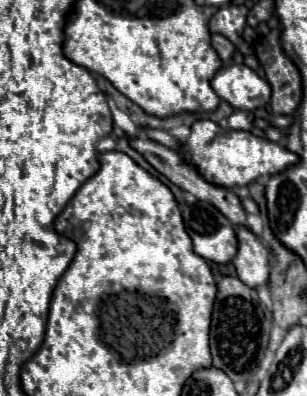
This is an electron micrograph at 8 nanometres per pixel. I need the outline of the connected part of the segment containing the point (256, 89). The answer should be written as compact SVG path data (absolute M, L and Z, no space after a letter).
M225 66L221 68L213 82L213 90L219 98L229 102L237 110L257 110L269 104L271 86L255 70L247 66Z

